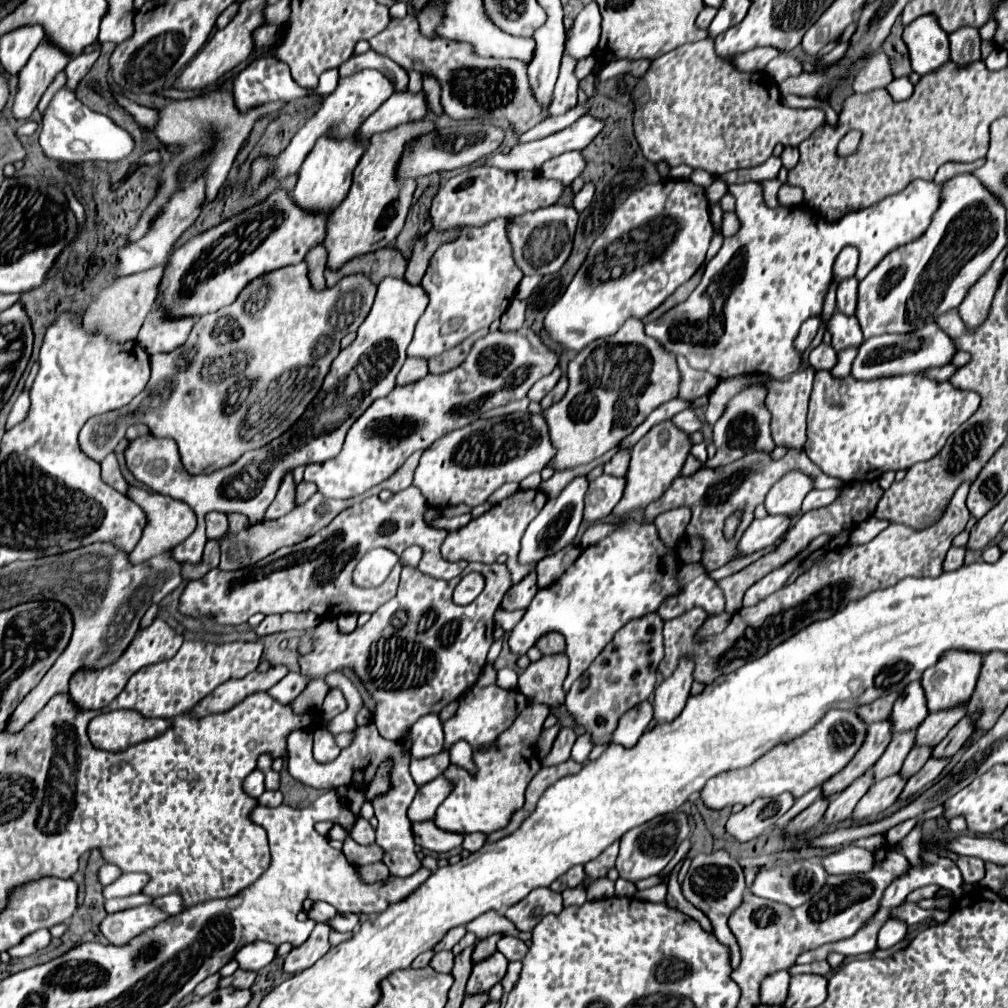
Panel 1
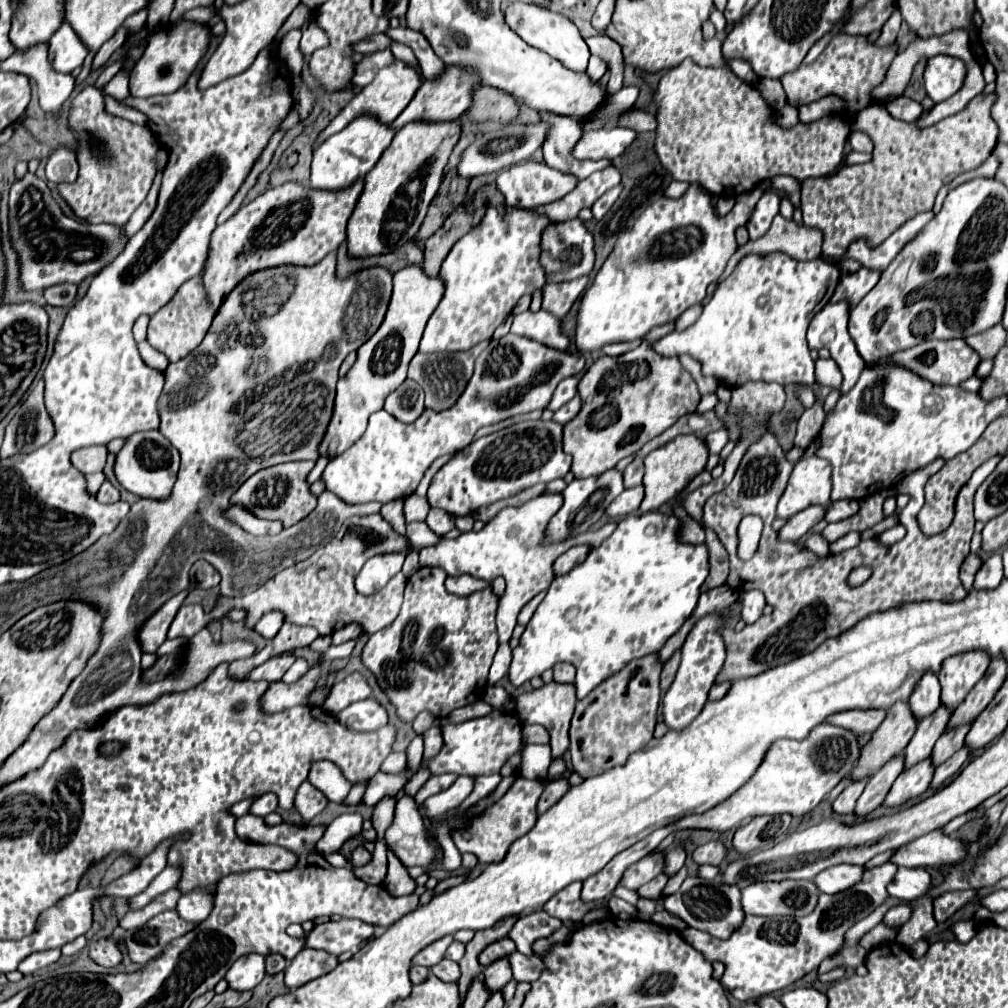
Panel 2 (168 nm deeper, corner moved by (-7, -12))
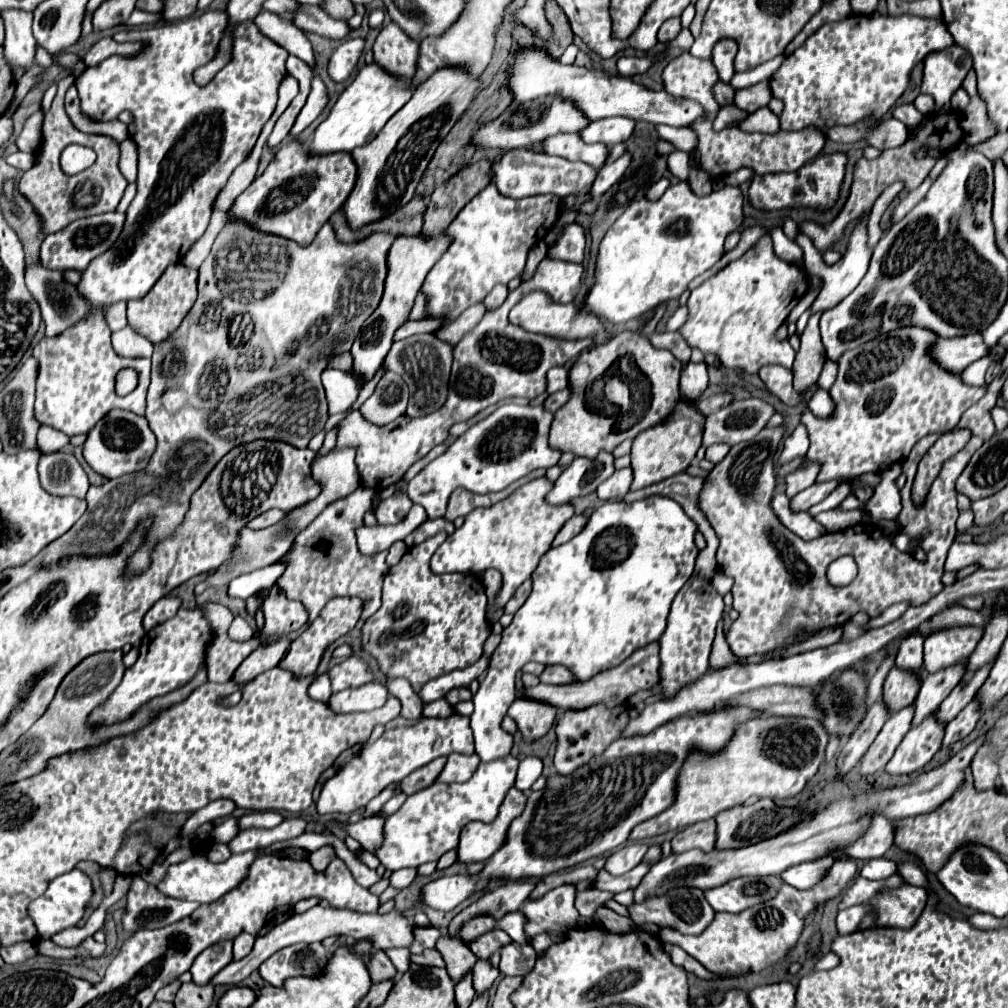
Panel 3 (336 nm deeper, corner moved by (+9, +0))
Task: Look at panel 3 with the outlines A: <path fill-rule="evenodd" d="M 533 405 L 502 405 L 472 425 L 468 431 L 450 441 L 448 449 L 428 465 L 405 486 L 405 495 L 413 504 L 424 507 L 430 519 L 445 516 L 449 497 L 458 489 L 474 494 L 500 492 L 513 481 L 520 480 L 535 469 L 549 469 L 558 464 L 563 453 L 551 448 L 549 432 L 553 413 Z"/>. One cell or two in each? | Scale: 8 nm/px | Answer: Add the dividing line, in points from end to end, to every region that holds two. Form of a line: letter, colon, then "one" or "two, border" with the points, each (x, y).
A: one

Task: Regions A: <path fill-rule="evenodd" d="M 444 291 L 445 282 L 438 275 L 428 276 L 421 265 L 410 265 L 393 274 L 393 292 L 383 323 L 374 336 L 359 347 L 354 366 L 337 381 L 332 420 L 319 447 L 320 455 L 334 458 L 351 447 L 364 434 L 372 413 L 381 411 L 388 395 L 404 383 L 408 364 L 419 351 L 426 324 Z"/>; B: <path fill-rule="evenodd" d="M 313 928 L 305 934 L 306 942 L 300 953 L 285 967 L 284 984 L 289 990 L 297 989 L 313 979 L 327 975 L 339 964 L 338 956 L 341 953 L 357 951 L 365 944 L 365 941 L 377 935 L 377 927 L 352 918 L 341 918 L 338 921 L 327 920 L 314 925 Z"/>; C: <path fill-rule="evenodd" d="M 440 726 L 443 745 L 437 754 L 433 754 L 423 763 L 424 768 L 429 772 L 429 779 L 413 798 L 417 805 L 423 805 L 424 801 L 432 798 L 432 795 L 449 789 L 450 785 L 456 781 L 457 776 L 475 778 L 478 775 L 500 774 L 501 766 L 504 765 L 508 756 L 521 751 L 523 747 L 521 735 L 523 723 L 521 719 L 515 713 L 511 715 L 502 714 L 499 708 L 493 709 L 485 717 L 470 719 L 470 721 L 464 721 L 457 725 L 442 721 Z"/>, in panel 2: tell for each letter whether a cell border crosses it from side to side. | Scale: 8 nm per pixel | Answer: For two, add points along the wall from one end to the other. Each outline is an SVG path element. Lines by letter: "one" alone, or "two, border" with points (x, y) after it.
A: one
B: two, border (302, 949), (321, 949), (337, 956)
C: two, border (429, 776), (445, 773), (453, 773), (456, 776)

